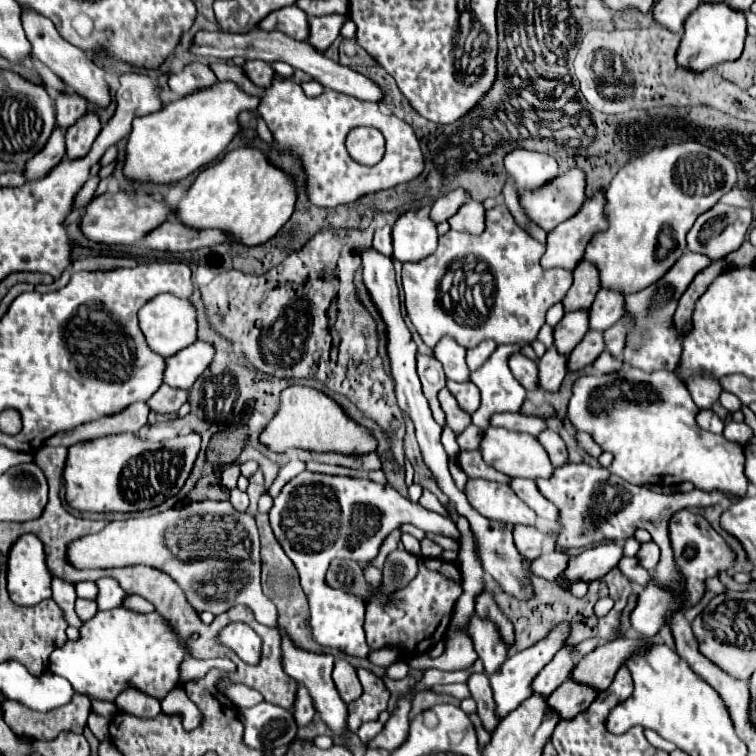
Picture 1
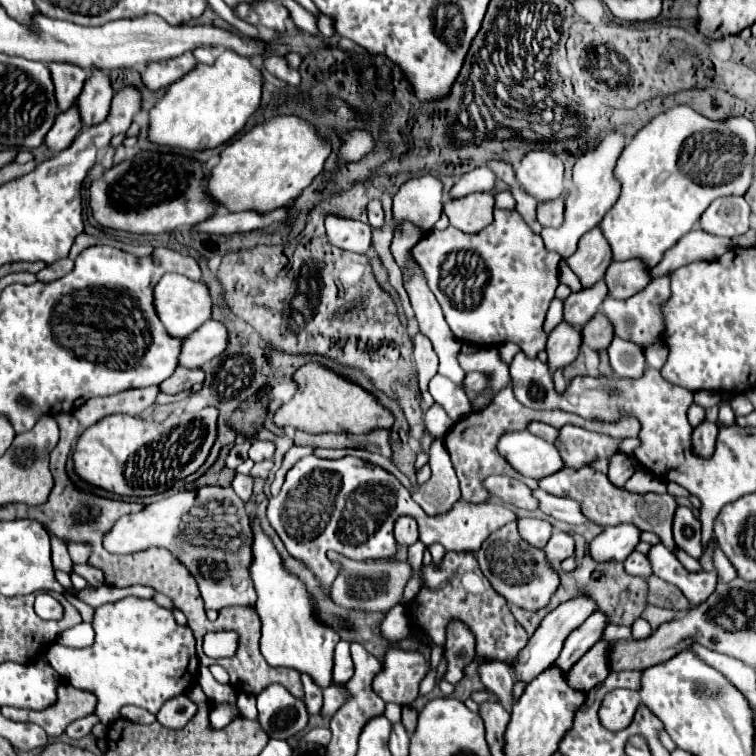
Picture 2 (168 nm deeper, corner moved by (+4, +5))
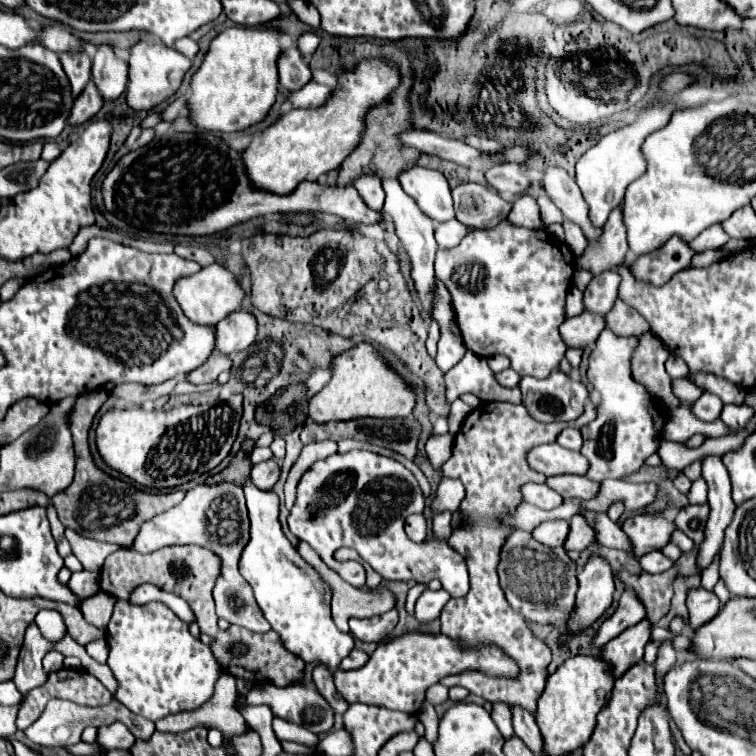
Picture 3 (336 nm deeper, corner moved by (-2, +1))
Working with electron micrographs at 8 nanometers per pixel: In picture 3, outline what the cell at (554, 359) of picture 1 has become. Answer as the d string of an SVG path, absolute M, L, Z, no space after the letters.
M588 311L580 313L578 317L566 319L560 325L562 341L568 349L586 349L590 343L594 343L600 335L600 331L606 327L602 315L592 315Z

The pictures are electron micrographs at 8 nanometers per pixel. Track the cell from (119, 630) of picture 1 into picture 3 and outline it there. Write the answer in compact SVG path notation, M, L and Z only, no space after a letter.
M116 601L106 627L106 641L110 647L106 665L118 681L114 699L150 721L200 707L212 695L222 671L210 647L190 635L188 625L162 603L130 605Z

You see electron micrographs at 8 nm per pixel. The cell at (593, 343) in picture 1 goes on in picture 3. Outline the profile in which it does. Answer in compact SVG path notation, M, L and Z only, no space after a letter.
M616 299L612 311L606 315L606 329L610 329L614 335L620 337L630 337L630 335L638 337L650 331L646 319L638 311L632 311L632 307L628 307L622 299Z

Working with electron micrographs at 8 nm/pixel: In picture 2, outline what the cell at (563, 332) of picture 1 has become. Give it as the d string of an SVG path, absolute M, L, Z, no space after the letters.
M598 281L594 287L570 293L570 297L564 301L564 319L582 327L588 319L592 319L592 315L598 313L606 295L606 281Z

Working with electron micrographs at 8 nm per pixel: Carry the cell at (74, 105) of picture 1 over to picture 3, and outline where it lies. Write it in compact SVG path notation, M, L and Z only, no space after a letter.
M76 53L76 55L60 55L60 63L62 63L62 69L66 71L66 75L70 79L72 97L76 99L90 81L92 59L88 57L88 53Z

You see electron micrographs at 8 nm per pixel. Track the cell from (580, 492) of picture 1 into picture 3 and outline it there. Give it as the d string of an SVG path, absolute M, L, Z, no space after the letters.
M560 475L548 477L546 485L560 493L564 499L594 499L600 493L600 483L590 481L584 475Z

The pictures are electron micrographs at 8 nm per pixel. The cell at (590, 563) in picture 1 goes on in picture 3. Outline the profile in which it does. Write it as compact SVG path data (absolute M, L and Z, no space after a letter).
M638 513L622 523L622 531L630 539L632 555L640 559L642 555L658 551L668 543L670 533L674 531L674 523L666 521L662 515Z

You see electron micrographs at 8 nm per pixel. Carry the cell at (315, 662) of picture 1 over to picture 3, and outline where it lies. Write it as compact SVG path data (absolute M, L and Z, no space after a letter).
M250 481L244 485L250 513L250 543L240 557L240 573L252 585L254 597L270 623L280 635L282 645L304 663L318 663L336 673L340 661L352 651L352 635L342 633L330 617L330 591L320 575L298 555L280 529L278 495L274 491L258 491Z

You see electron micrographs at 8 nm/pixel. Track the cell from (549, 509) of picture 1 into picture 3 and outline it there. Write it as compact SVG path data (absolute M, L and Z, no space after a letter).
M582 509L578 515L584 517L586 523L594 529L596 541L600 545L608 545L608 547L614 547L614 549L630 551L628 537L624 535L624 531L620 529L618 523L610 521L610 517L606 513L596 513L596 511L590 511L590 509Z

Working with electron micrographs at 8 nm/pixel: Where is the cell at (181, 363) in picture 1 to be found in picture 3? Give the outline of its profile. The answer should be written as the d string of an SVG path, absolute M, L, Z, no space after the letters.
M234 311L214 327L214 351L222 355L234 355L254 343L256 319L248 311Z

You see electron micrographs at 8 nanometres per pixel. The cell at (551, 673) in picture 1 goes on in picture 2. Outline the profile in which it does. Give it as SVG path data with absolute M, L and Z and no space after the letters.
M602 611L592 613L574 633L568 635L564 649L560 653L560 657L556 659L556 667L560 667L562 671L570 671L570 667L594 645L602 639L602 633L608 625L606 615L602 615Z

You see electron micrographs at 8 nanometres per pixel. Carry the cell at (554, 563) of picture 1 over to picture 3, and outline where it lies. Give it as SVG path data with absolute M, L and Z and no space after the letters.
M574 515L568 521L568 525L570 525L570 533L564 541L566 551L584 551L588 545L592 545L594 535L592 535L592 529L588 527L588 523L584 523L584 519Z

